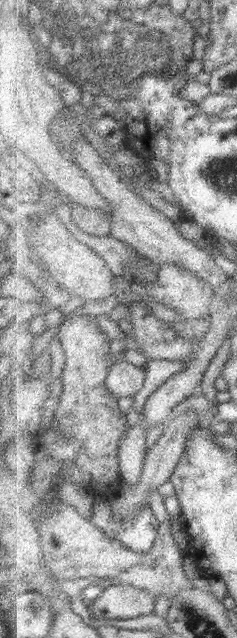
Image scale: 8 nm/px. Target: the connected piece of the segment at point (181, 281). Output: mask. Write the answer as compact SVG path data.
M165 263L160 265L160 281L151 286L132 284L132 290L140 295L154 297L157 302L164 306L178 310L183 320L188 319L205 319L210 317L211 305L216 300L216 289L214 285L201 279L199 275L191 273L189 269L177 265L177 263Z

